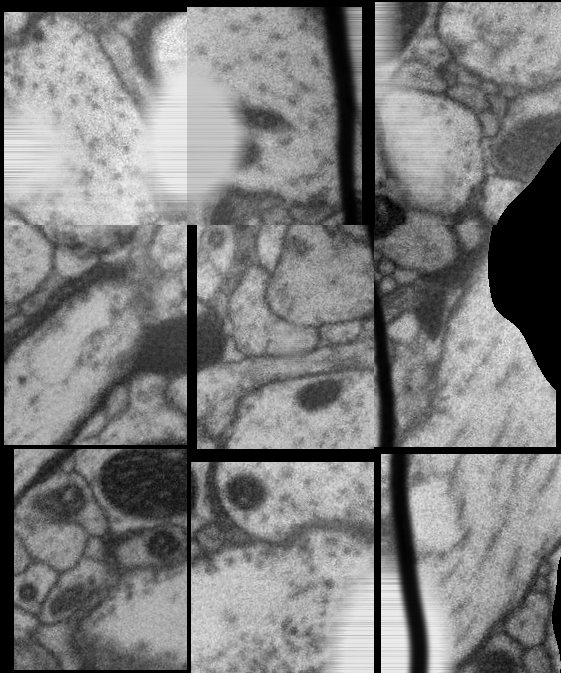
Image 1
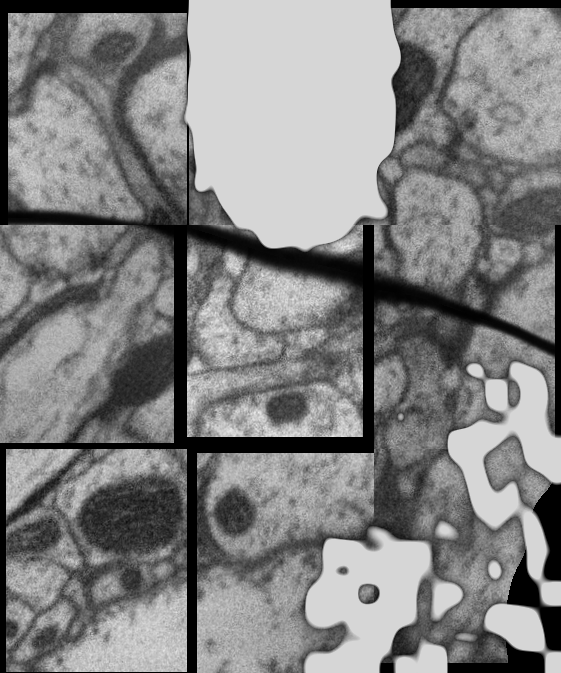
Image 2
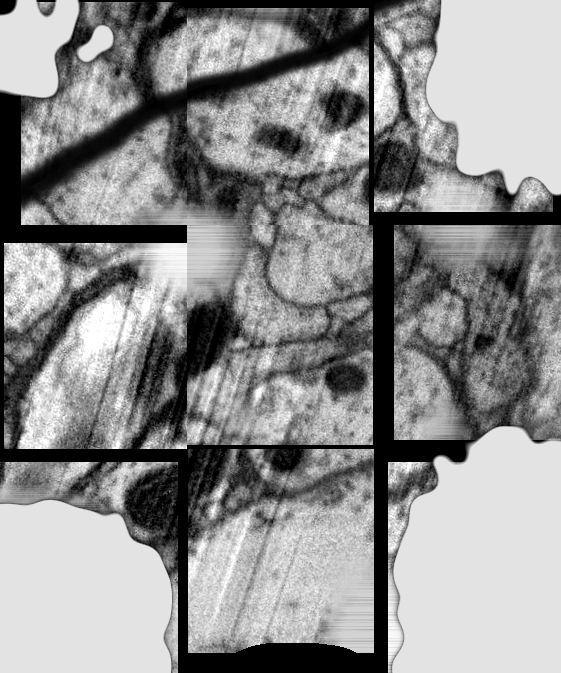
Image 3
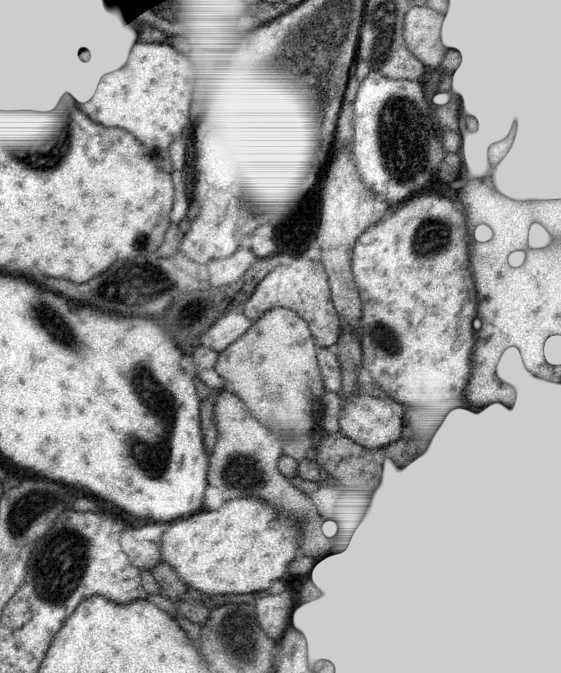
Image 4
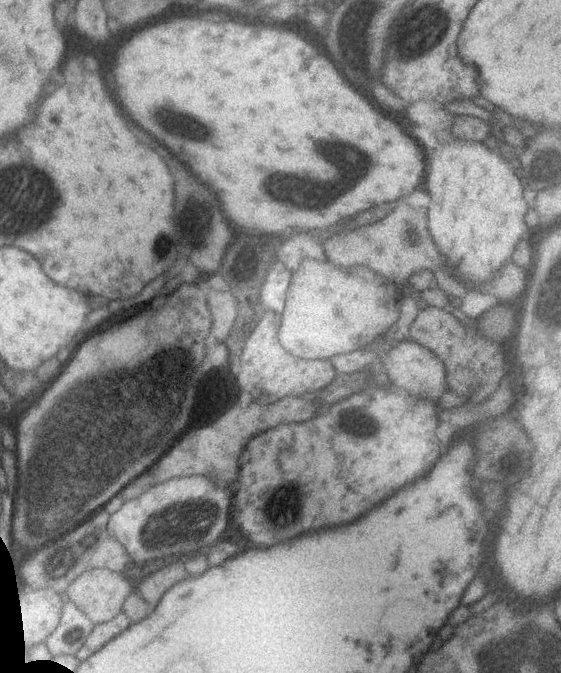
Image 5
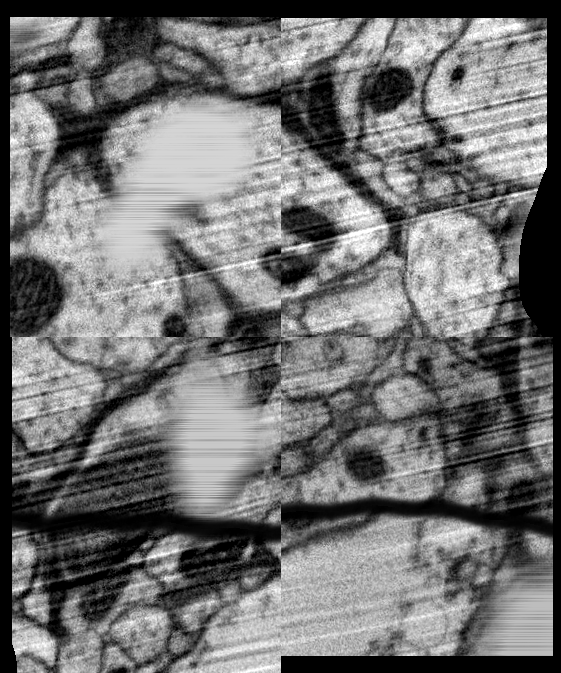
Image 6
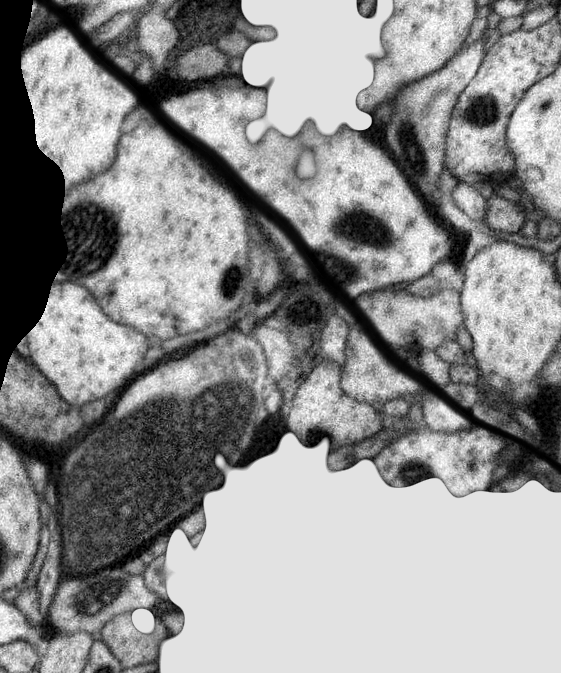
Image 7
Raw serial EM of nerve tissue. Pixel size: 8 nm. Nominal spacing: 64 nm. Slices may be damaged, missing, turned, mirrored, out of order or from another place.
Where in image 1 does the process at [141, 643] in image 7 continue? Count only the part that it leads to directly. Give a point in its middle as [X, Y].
[61, 544]

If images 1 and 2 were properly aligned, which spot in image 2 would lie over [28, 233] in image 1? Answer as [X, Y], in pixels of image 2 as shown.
[2, 257]

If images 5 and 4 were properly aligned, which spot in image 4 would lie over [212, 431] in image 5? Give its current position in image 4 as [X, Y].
[332, 209]

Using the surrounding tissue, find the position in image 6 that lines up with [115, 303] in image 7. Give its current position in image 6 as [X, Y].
[72, 341]

